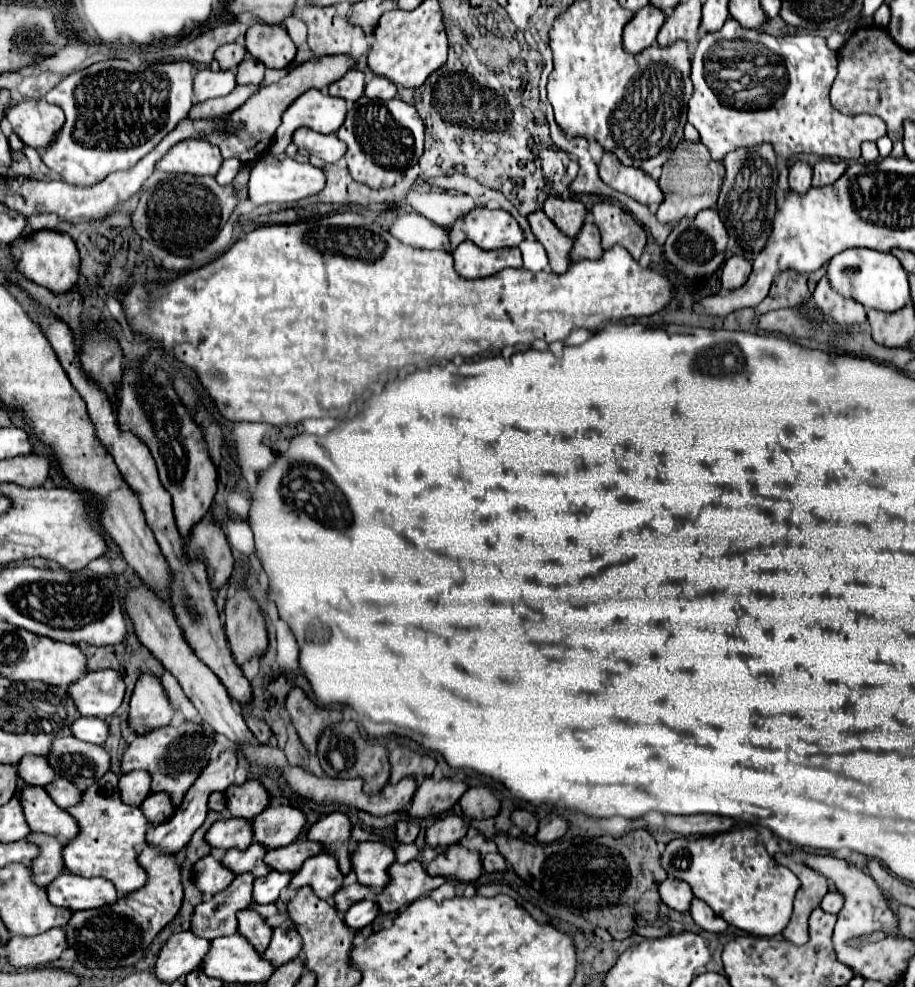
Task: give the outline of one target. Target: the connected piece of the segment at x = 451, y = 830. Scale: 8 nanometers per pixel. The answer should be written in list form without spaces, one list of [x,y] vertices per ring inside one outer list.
[[[456,814],[440,816],[428,830],[426,830],[426,842],[430,846],[450,846],[464,838],[468,826],[466,822]]]

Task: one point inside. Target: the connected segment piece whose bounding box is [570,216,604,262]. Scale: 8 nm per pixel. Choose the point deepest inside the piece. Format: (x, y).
(587, 244)

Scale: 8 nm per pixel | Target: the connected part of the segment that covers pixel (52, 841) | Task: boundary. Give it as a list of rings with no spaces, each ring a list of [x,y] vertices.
[[[32,832],[26,840],[40,846],[38,858],[32,860],[32,872],[34,872],[34,882],[36,884],[48,886],[52,880],[56,880],[60,874],[66,872],[66,868],[62,866],[62,848],[64,848],[64,844],[58,838]]]

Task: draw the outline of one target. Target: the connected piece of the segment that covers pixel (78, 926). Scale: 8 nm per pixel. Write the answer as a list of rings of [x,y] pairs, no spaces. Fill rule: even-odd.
[[[144,848],[138,854],[138,864],[148,874],[144,888],[128,894],[124,900],[118,900],[112,906],[74,912],[66,924],[68,944],[76,950],[78,960],[84,966],[114,970],[118,966],[136,964],[144,950],[152,944],[154,936],[178,914],[184,898],[182,856],[166,856],[166,852],[158,852],[158,848]]]

